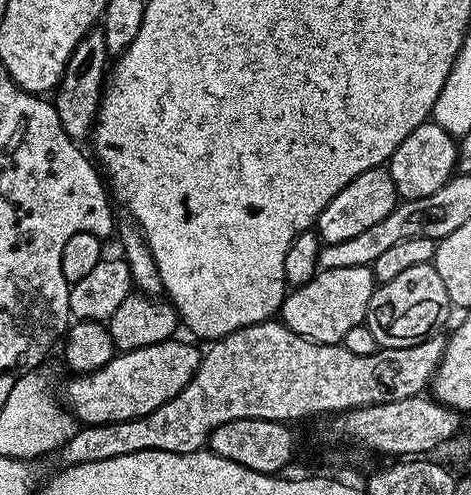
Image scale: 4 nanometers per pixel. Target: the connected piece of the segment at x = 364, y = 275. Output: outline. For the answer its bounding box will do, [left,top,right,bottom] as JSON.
[280,267,375,344]

